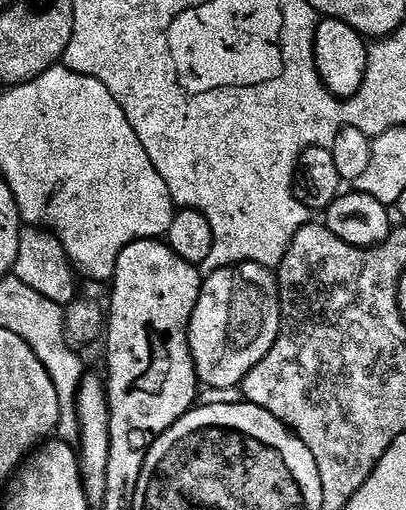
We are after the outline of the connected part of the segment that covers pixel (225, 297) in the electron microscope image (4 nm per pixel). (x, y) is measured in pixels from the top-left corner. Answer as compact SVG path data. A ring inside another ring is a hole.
M250 262L250 278L254 282L260 282L260 286L264 286L264 312L266 312L266 304L268 304L268 310L270 314L266 314L264 318L256 318L256 326L228 326L228 302L230 302L230 274L228 272L223 272L221 268L213 271L203 281L202 291L198 297L198 303L196 308L192 312L190 317L190 351L192 352L192 360L194 361L194 371L198 374L198 381L203 387L211 386L214 390L230 390L233 388L241 387L242 382L248 376L250 369L256 364L260 364L260 360L264 355L270 351L274 346L274 341L278 339L278 333L280 332L281 322L282 322L282 312L281 312L281 300L280 291L278 288L278 279L276 277L275 271L269 266L261 266L255 262ZM218 290L222 290L222 300L218 302L222 308L216 308L214 300L218 298Z

